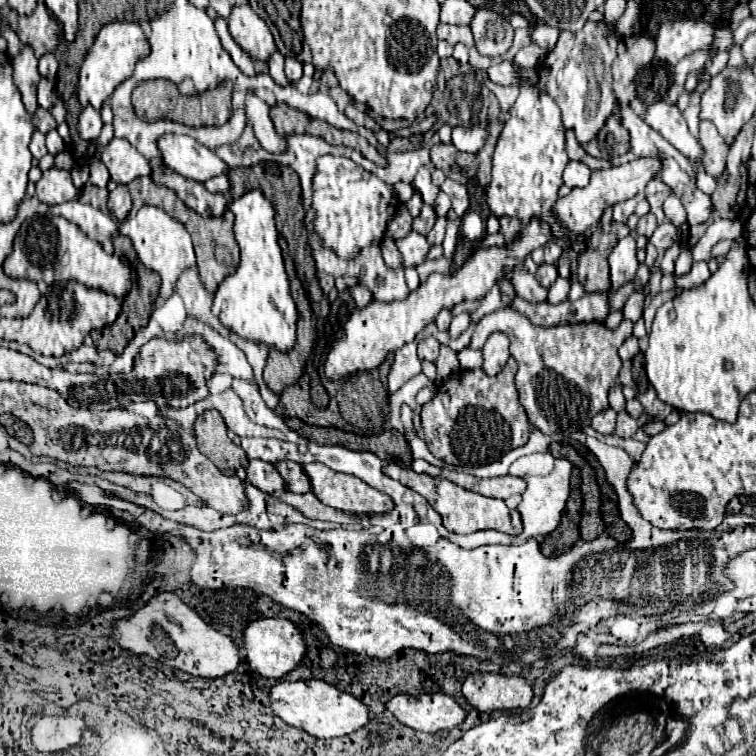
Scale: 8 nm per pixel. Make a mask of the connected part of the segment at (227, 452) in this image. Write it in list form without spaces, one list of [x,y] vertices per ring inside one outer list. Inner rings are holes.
[[[216,409],[204,411],[196,423],[194,433],[198,441],[198,449],[224,473],[224,475],[236,475],[238,467],[244,467],[248,463],[244,449],[234,445],[228,437],[226,423],[222,415]]]

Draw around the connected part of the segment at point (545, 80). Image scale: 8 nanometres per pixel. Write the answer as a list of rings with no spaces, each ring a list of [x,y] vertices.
[[[586,23],[576,33],[562,33],[554,51],[544,59],[546,67],[538,69],[538,87],[546,91],[562,111],[562,123],[576,133],[580,145],[592,141],[614,113],[616,97],[612,93],[612,61],[616,59],[618,37],[606,23]]]

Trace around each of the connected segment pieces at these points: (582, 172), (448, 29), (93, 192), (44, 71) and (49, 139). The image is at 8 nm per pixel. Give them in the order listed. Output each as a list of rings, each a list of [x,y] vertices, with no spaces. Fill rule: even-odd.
[[[570,161],[564,169],[564,183],[568,187],[584,187],[590,181],[590,169],[580,161]]]
[[[440,23],[438,25],[438,39],[448,41],[450,45],[464,43],[468,49],[472,49],[472,45],[474,45],[470,27],[460,27],[460,25],[444,25],[444,23]]]
[[[86,185],[83,187],[83,194],[79,197],[79,201],[81,203],[90,204],[110,214],[107,208],[108,195],[109,191],[106,187],[100,188],[94,185]]]
[[[48,53],[48,55],[44,55],[40,59],[40,75],[46,77],[48,81],[56,79],[56,69],[58,69],[58,61],[56,61],[56,57],[52,53]]]
[[[50,131],[46,135],[46,145],[48,145],[48,153],[52,153],[52,155],[56,155],[56,153],[60,153],[60,151],[66,149],[66,145],[64,145],[62,137],[58,135],[58,131]]]

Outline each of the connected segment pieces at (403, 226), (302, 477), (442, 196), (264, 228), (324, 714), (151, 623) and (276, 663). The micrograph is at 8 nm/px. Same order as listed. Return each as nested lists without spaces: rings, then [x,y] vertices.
[[[402,205],[398,209],[398,213],[388,221],[388,227],[386,227],[386,235],[392,237],[392,239],[400,239],[400,237],[406,237],[412,229],[412,215],[408,213],[406,205]]]
[[[280,461],[280,463],[276,463],[276,469],[284,477],[288,491],[292,491],[292,493],[308,493],[308,491],[312,491],[310,479],[304,473],[302,465],[298,465],[294,461]]]
[[[444,191],[438,193],[436,203],[434,203],[434,211],[436,211],[438,217],[446,217],[446,213],[450,211],[450,197]]]
[[[248,191],[240,199],[234,199],[230,203],[230,211],[236,215],[234,233],[240,245],[242,259],[236,273],[220,283],[214,295],[212,313],[224,327],[234,331],[242,339],[264,343],[286,353],[296,343],[298,311],[290,295],[290,281],[284,269],[282,249],[274,223],[274,207],[262,195],[262,191]]]
[[[320,679],[278,681],[274,687],[270,687],[268,695],[270,695],[272,711],[280,719],[284,719],[288,725],[302,729],[320,739],[332,739],[332,737],[342,737],[342,735],[354,733],[370,721],[368,709],[362,701],[358,701],[356,697],[352,697],[348,693],[338,691],[336,687],[332,687]]]
[[[158,593],[134,615],[114,621],[112,639],[122,649],[134,655],[148,655],[168,667],[182,669],[194,677],[224,677],[240,663],[238,647],[232,643],[232,639],[204,623],[200,615],[186,603],[182,603],[180,597],[174,597],[174,593]]]
[[[256,619],[246,625],[244,629],[244,649],[248,667],[268,679],[280,679],[288,671],[292,671],[304,657],[306,645],[298,629],[288,619]]]

